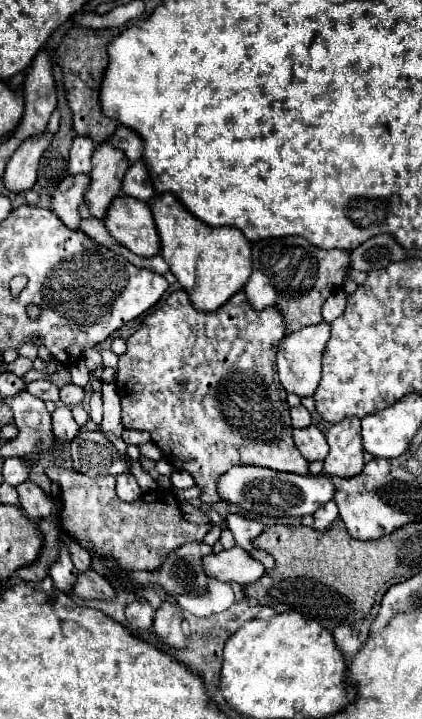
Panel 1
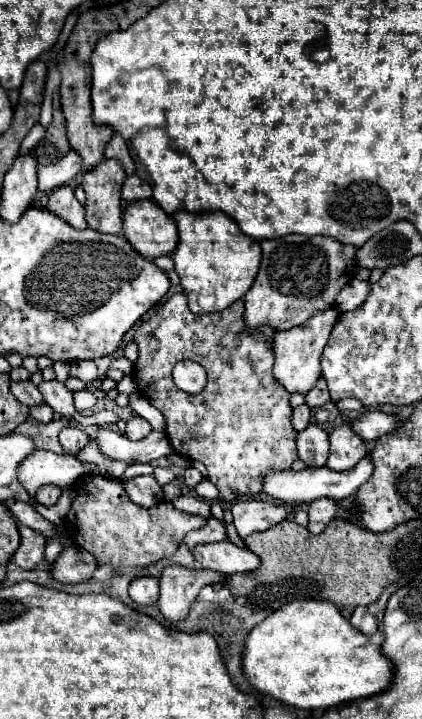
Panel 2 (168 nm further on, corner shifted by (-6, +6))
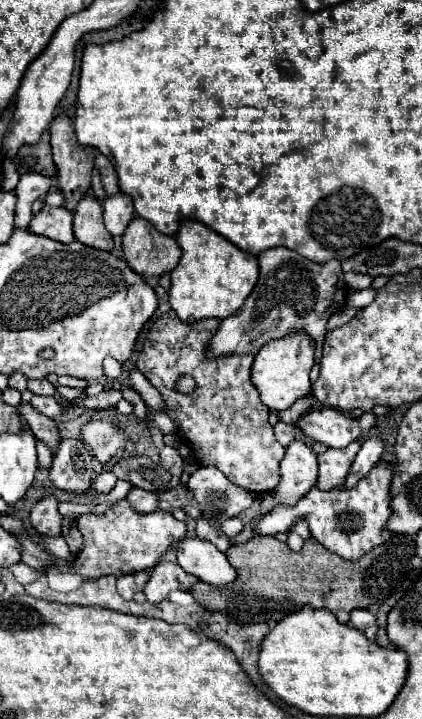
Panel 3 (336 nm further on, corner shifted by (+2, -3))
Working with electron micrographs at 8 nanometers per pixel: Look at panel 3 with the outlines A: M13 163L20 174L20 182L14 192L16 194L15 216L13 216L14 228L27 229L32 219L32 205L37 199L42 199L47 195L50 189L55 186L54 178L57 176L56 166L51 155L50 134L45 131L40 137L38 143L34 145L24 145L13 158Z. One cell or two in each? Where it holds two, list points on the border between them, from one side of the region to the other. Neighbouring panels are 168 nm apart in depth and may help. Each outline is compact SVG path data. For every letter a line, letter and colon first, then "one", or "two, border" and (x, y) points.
A: two, border (21, 176), (32, 172), (53, 179)

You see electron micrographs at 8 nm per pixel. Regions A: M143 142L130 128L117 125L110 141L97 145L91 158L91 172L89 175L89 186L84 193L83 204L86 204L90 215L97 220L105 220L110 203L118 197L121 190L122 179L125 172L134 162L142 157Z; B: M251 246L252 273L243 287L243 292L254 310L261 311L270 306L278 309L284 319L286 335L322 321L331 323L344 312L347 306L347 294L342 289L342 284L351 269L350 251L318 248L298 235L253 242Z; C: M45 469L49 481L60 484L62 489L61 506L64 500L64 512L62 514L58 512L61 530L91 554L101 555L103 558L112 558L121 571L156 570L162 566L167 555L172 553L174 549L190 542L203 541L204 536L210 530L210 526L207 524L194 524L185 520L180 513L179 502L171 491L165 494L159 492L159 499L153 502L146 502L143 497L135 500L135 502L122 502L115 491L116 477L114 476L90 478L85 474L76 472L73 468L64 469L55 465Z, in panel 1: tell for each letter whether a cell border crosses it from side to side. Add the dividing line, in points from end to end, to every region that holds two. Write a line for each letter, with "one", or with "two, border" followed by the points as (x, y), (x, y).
A: two, border (108, 142), (117, 147), (130, 164)
B: two, border (341, 288), (338, 288), (322, 304), (321, 315), (323, 320)
C: one

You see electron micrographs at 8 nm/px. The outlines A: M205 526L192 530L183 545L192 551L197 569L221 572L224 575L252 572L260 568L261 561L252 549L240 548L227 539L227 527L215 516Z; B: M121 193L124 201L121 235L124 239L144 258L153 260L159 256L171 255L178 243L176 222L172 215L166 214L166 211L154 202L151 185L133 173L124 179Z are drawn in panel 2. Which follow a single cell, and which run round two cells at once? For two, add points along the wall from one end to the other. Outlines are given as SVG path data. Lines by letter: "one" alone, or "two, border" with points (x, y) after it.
A: two, border (226, 539), (198, 544), (193, 548), (193, 551)
B: two, border (152, 199), (138, 198), (124, 202)

